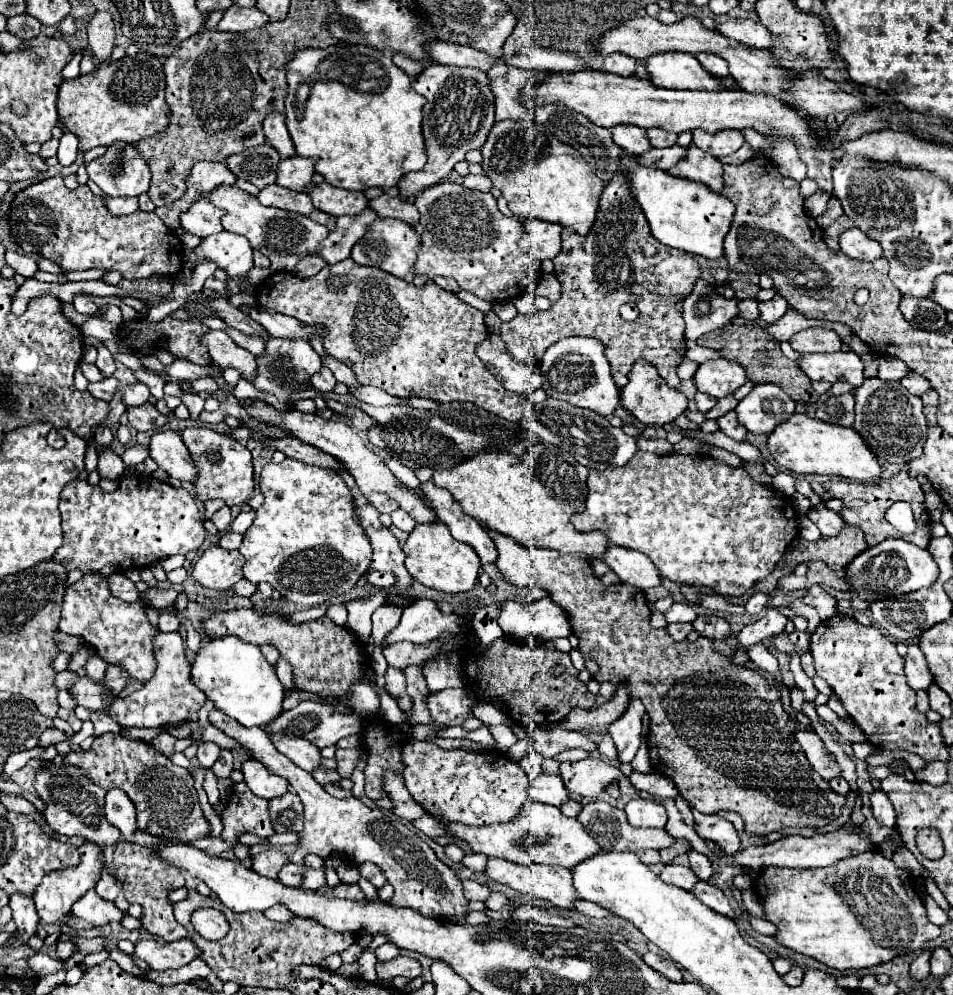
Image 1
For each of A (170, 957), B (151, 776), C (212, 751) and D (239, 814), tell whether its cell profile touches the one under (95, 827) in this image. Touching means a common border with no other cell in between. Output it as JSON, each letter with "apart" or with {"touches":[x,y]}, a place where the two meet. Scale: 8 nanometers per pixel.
{"A":"apart","B":{"touches":[85,775]},"C":"apart","D":"apart"}

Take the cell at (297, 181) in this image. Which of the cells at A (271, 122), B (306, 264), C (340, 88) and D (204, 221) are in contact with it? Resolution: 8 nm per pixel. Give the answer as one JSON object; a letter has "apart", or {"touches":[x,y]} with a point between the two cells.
{"A":{"touches":[288,156]},"B":"apart","C":{"touches":[308,159]},"D":"apart"}

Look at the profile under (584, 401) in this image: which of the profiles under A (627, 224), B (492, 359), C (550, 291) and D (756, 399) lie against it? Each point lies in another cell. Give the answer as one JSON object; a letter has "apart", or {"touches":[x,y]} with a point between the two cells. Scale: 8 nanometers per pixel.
{"A":{"touches":[588,337]},"B":{"touches":[541,376]},"C":"apart","D":"apart"}

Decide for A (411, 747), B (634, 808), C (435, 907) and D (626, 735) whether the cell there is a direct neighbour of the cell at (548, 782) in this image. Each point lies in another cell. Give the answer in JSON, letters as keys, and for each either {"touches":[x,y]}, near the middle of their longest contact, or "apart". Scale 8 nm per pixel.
{"A":{"touches":[527,790]},"B":"apart","C":"apart","D":"apart"}

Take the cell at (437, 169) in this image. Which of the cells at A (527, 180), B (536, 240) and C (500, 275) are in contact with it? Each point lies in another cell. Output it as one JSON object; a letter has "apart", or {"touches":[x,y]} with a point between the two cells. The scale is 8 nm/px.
{"A":{"touches":[486,134]},"B":"apart","C":{"touches":[428,187]}}

